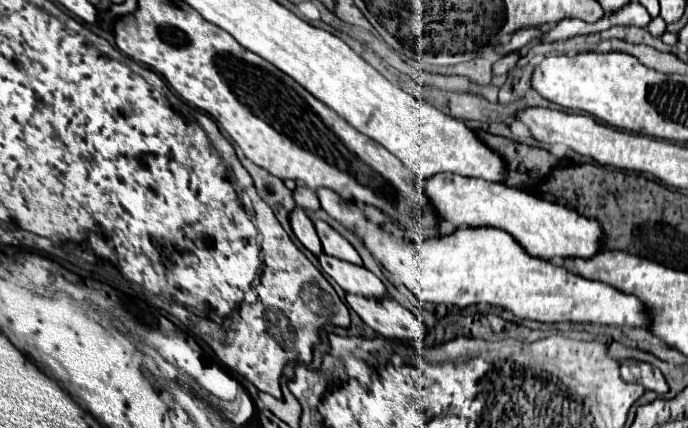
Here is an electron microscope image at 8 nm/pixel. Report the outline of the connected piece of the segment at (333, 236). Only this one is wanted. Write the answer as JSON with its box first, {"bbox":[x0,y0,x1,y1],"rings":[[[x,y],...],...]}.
{"bbox":[314,219,362,265],"rings":[[[318,219],[318,221],[314,221],[314,227],[316,227],[316,233],[318,233],[320,241],[322,241],[322,249],[324,249],[326,255],[338,257],[338,259],[348,261],[348,263],[362,265],[362,259],[356,253],[356,249],[338,231],[334,231],[328,223]]]}

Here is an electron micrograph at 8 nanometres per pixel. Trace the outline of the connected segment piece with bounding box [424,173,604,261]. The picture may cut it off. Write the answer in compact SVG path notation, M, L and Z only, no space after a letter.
M440 173L424 181L424 191L430 197L432 205L454 227L494 227L508 231L510 235L524 245L532 257L548 259L560 257L568 259L588 259L600 253L604 243L604 231L598 221L592 221L574 209L564 205L544 201L532 193L512 189L504 183L488 183L484 179L472 179L452 173Z

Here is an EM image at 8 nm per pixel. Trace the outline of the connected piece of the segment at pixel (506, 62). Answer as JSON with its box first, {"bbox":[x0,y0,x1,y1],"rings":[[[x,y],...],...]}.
{"bbox":[492,51,520,75],"rings":[[[516,51],[500,57],[500,59],[492,65],[492,73],[494,73],[494,75],[504,75],[504,73],[508,73],[508,71],[518,63],[518,59],[520,59],[520,55],[518,55]]]}

